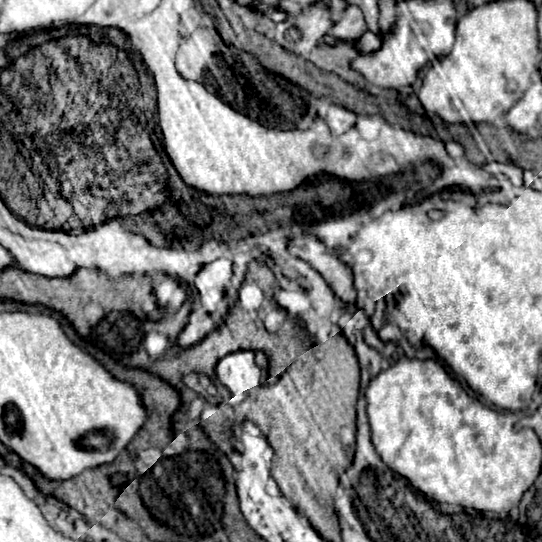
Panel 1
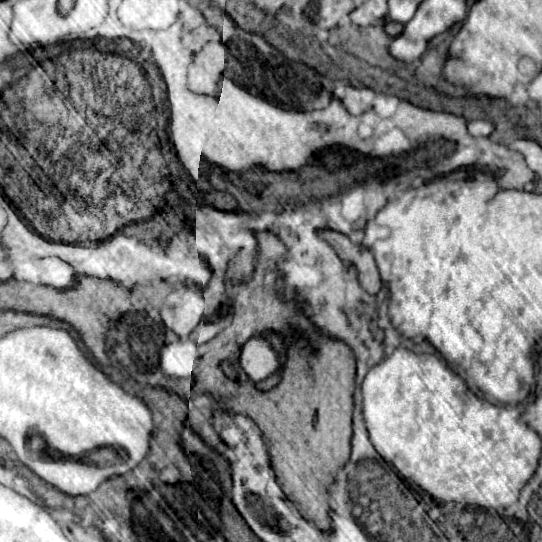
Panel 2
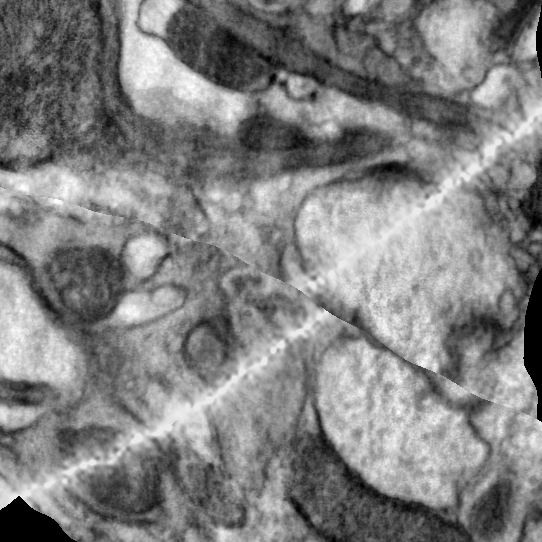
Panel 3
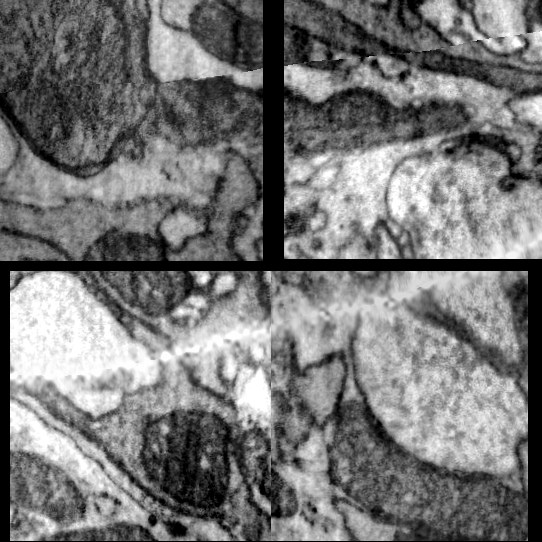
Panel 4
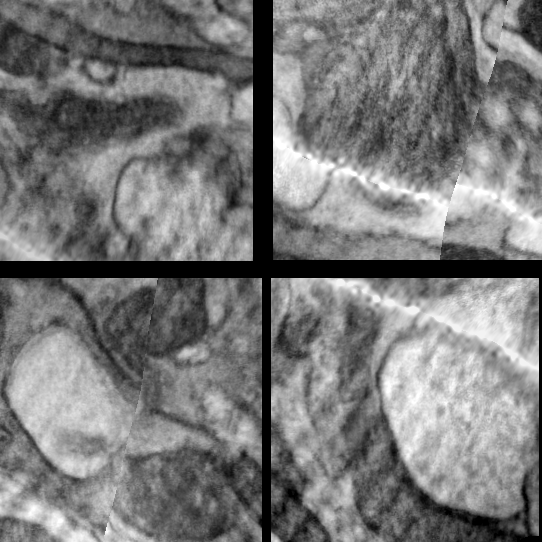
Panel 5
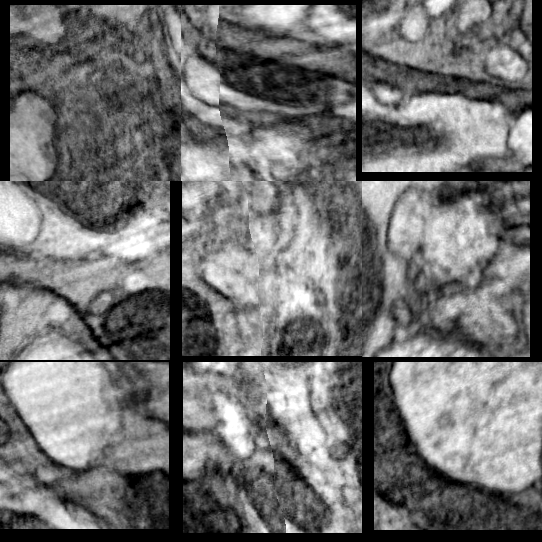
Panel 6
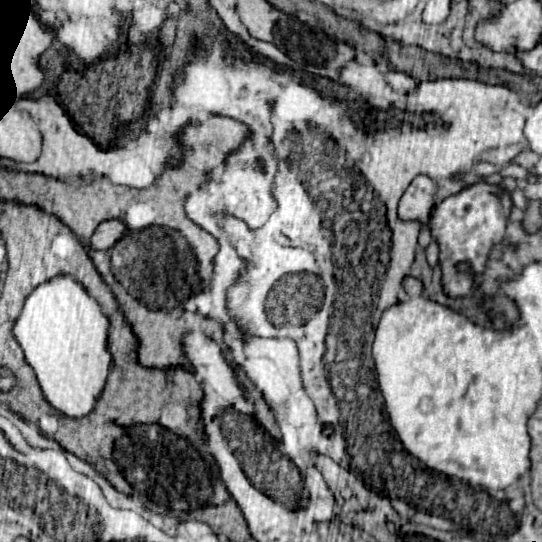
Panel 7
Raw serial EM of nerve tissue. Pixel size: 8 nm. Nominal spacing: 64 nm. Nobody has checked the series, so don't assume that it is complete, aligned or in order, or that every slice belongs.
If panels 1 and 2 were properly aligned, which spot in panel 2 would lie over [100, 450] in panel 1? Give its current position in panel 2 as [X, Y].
[121, 464]

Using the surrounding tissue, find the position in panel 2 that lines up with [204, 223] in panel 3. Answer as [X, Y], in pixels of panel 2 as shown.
[279, 247]

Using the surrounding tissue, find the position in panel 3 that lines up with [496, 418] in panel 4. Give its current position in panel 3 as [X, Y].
[440, 450]

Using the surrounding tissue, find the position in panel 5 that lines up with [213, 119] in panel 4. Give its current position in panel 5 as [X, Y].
[530, 127]

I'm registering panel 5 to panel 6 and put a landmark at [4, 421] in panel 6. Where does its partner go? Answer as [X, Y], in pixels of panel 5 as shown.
[8, 432]

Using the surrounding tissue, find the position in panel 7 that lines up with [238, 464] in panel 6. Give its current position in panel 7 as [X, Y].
[221, 411]

